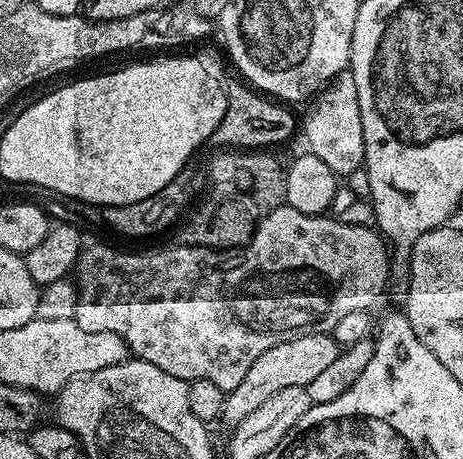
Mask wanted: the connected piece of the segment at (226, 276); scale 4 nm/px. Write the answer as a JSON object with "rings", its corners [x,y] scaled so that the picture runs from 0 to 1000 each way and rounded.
{"rings":[[[618,442],[607,447],[603,455],[583,455],[577,466],[559,481],[553,505],[544,516],[533,519],[533,532],[512,542],[477,547],[473,542],[441,542],[436,536],[406,536],[387,529],[371,529],[365,542],[311,542],[305,551],[266,551],[259,542],[240,542],[233,534],[199,534],[175,549],[171,564],[164,569],[160,588],[160,610],[164,614],[164,632],[168,634],[168,669],[164,671],[164,688],[160,693],[168,712],[177,712],[177,721],[225,721],[238,730],[255,730],[276,752],[279,771],[287,780],[313,786],[315,791],[333,791],[333,800],[350,800],[350,808],[359,808],[359,817],[376,817],[395,830],[425,830],[428,826],[454,826],[454,834],[464,834],[469,843],[479,843],[486,852],[514,843],[514,834],[523,834],[523,826],[531,826],[531,808],[540,808],[540,797],[546,795],[549,782],[557,782],[557,773],[568,773],[570,767],[583,765],[583,756],[600,756],[600,747],[618,747],[637,734],[652,730],[670,730],[672,725],[715,725],[726,704],[737,702],[737,693],[745,693],[760,678],[801,675],[801,664],[819,651],[829,638],[829,627],[840,627],[842,603],[838,612],[838,549],[840,536],[834,532],[832,519],[823,514],[810,497],[793,499],[786,490],[749,490],[749,479],[728,477],[717,468],[685,468],[680,464],[654,464],[641,455],[631,455]]]}

